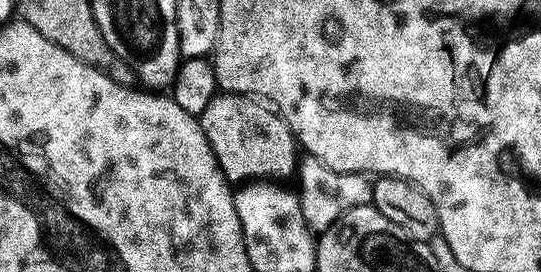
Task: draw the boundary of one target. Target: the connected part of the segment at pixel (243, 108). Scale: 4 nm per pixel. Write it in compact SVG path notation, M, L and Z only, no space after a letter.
M219 91L216 92L215 97L209 99L209 105L205 107L205 111L203 113L198 114L198 118L201 131L205 131L205 139L209 139L209 147L213 147L213 155L217 155L217 163L223 169L223 173L227 176L228 181L232 183L247 183L252 179L271 179L277 176L275 175L277 173L294 174L296 172L297 156L295 157L295 149L297 153L297 142L295 140L295 136L293 136L291 128L284 123L278 112L276 112L274 108L268 107L262 100L256 99L246 93L225 93Z

